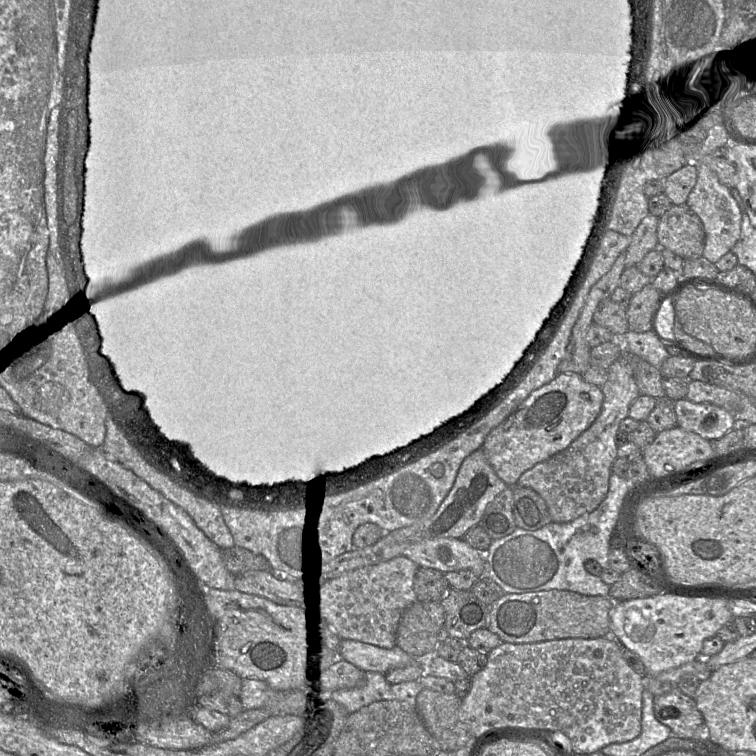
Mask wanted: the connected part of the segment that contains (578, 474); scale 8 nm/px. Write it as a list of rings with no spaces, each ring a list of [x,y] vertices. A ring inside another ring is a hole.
[[[623,354],[610,366],[608,379],[601,389],[604,401],[594,423],[568,448],[536,464],[517,481],[516,486],[531,488],[544,499],[554,523],[571,522],[594,511],[607,495],[611,466],[618,458],[617,433],[621,422],[628,417],[632,403],[640,395],[627,354]]]

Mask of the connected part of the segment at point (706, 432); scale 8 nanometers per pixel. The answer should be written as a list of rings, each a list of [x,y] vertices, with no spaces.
[[[687,398],[674,402],[677,426],[713,441],[723,437],[737,425],[725,409],[711,403],[695,403]]]

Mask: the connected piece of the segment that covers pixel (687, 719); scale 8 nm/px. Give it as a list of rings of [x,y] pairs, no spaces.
[[[677,687],[654,696],[653,708],[655,718],[680,738],[696,735],[703,725],[704,719],[694,698],[683,694]]]

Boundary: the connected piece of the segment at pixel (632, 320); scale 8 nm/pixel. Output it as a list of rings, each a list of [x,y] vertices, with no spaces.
[[[651,283],[640,292],[633,294],[626,307],[628,331],[635,333],[653,331],[653,319],[662,293]]]

